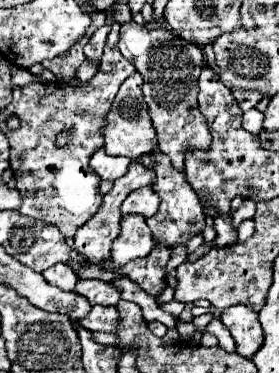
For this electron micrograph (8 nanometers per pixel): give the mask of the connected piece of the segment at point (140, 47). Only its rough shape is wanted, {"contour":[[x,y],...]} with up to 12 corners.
{"contour":[[121,26],[119,52],[143,76],[161,152],[183,170],[201,48],[167,28]]}

